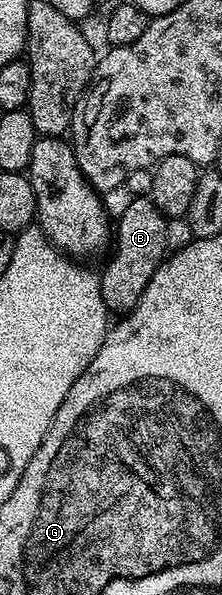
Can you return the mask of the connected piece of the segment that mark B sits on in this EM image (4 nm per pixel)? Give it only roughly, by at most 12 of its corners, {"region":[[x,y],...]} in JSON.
{"region":[[135,197],[98,274],[112,314],[137,307],[168,256],[168,218]]}

